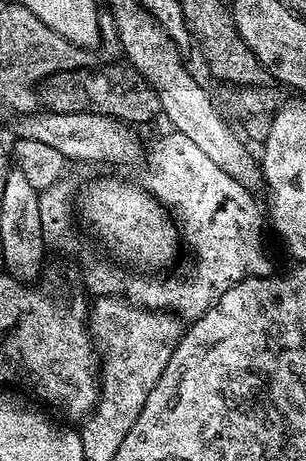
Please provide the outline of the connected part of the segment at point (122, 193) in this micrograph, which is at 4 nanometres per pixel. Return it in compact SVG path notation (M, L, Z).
M93 180L76 197L76 215L93 227L114 261L126 260L141 268L165 268L177 256L179 229L165 205L138 185L137 188L125 180Z

